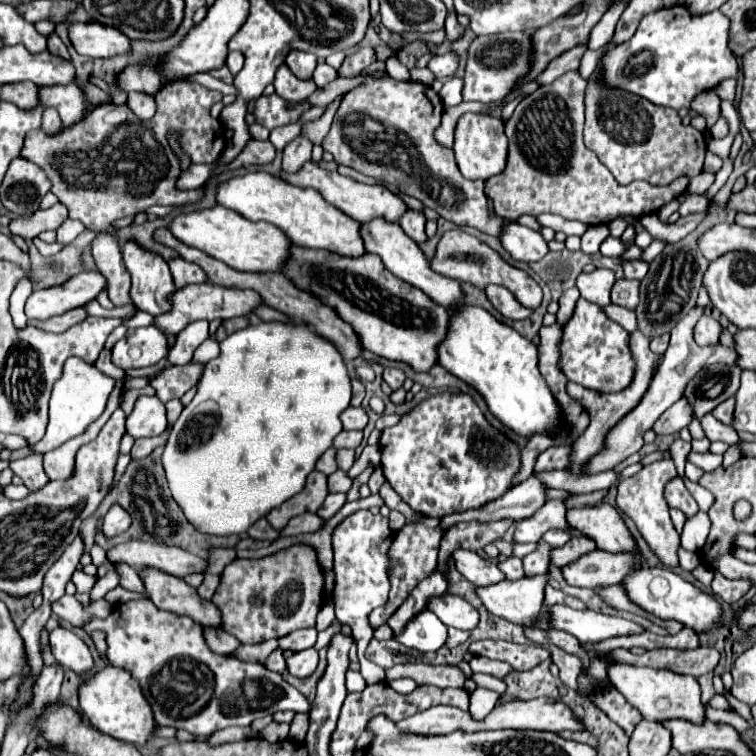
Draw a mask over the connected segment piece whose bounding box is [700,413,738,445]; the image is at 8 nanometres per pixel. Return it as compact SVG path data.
M710 413L700 417L700 425L702 425L702 429L704 429L704 433L706 433L706 437L710 441L726 441L728 445L738 441L736 431L730 425L724 425L718 419L714 419Z

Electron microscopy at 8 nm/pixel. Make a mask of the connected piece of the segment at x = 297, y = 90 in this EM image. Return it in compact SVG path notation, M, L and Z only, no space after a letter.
M286 63L280 65L280 69L276 71L274 87L276 87L276 93L286 101L302 101L304 97L308 97L308 95L312 95L316 91L316 83L314 81L300 81L288 69Z

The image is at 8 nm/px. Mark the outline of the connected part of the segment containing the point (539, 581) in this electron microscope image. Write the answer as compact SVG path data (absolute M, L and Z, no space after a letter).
M538 575L518 581L500 581L496 585L476 587L476 595L490 613L520 627L532 627L542 607L546 579L546 575Z

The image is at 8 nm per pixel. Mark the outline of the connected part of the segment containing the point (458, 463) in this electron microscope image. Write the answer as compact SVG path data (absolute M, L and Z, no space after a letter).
M438 393L406 413L398 425L380 435L380 461L386 481L416 511L442 519L446 515L476 509L506 493L510 479L520 469L520 445L508 441L502 431L488 425L472 397L464 393Z

